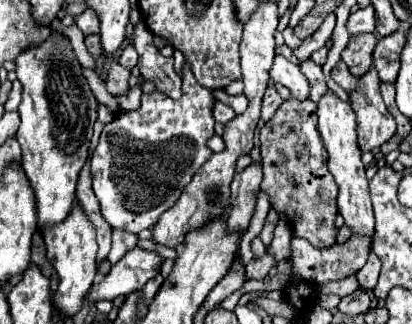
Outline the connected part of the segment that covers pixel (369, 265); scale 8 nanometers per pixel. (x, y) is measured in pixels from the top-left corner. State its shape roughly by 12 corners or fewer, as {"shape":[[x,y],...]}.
{"shape":[[370,253],[356,275],[360,289],[372,291],[378,283],[380,261]]}

